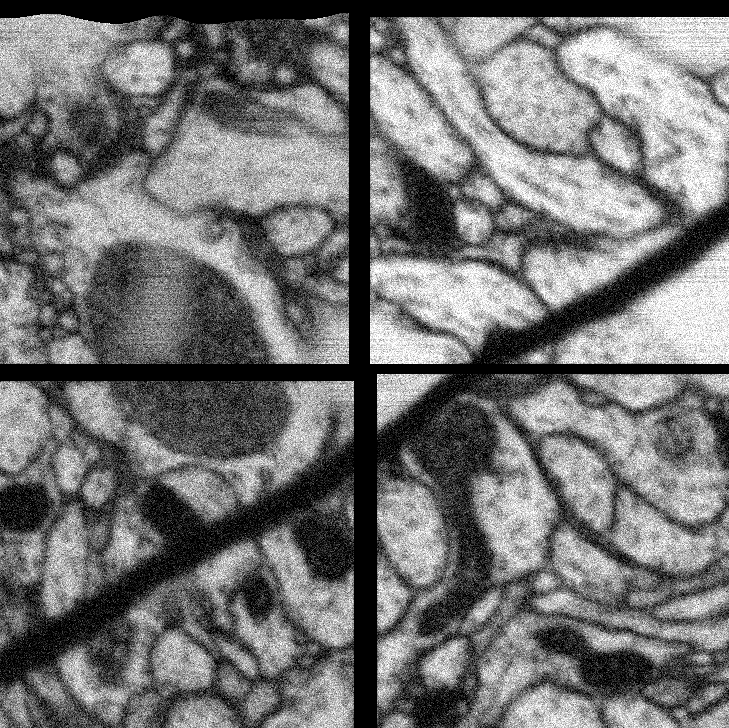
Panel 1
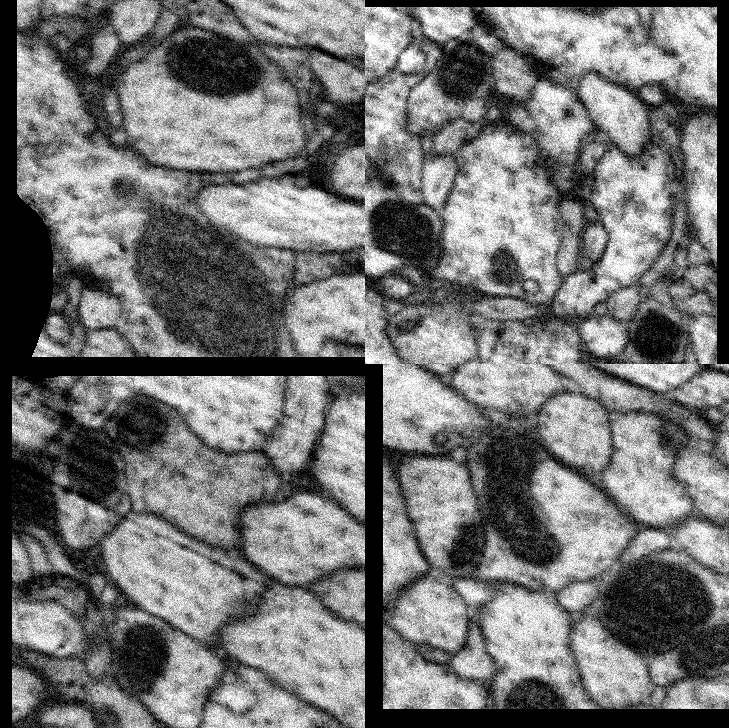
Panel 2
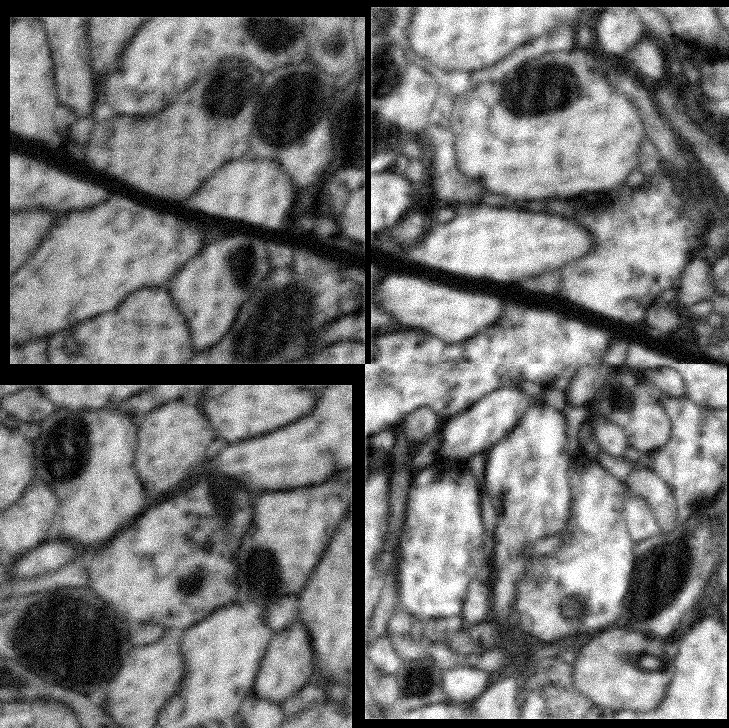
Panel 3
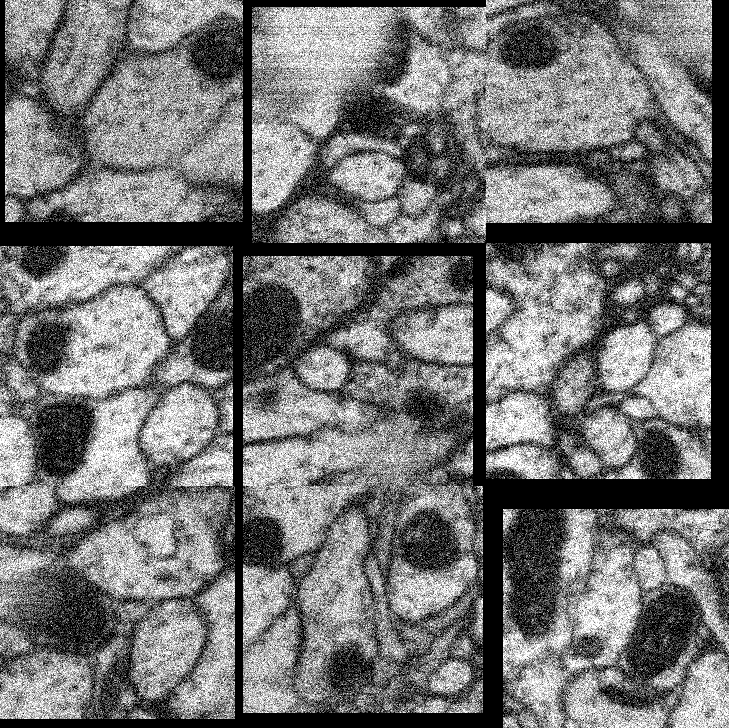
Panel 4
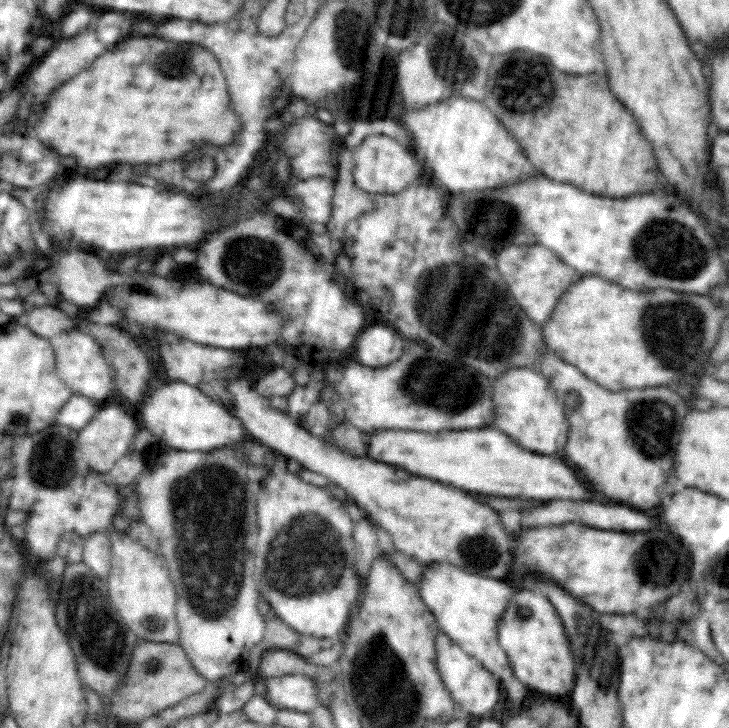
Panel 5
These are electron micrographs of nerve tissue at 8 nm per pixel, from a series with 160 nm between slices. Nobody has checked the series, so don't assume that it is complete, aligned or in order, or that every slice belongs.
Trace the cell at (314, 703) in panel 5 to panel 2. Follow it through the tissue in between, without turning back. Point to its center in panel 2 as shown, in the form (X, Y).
(604, 337)

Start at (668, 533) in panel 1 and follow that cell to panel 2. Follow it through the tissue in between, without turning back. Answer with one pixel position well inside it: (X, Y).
(639, 479)

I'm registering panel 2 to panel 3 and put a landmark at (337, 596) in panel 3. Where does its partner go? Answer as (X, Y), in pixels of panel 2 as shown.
(399, 564)

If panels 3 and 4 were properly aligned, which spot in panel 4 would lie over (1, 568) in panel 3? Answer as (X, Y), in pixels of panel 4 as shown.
(4, 543)

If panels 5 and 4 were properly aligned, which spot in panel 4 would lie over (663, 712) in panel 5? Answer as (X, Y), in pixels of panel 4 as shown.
(57, 702)

